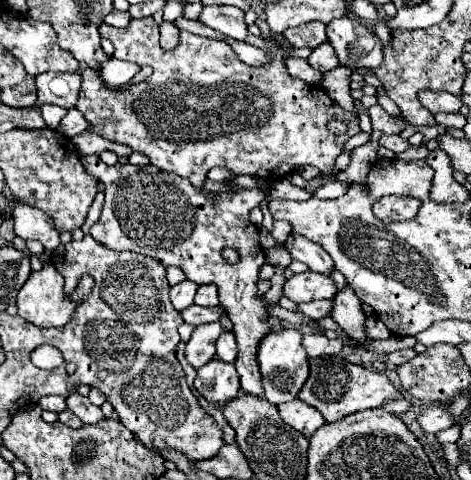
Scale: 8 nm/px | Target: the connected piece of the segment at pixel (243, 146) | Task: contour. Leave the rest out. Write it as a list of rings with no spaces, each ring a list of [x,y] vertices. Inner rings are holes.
[[[154,18],[132,20],[126,28],[102,24],[100,36],[114,42],[114,58],[134,62],[138,66],[152,66],[154,72],[148,80],[132,86],[130,90],[110,92],[92,70],[84,70],[76,108],[92,124],[90,132],[96,132],[102,138],[126,144],[132,150],[146,154],[154,166],[184,176],[194,186],[200,186],[208,170],[214,166],[224,166],[234,176],[250,174],[268,182],[284,178],[302,166],[316,166],[322,174],[330,174],[338,154],[342,152],[344,142],[360,132],[358,116],[342,110],[334,100],[328,98],[322,88],[300,82],[286,72],[284,54],[270,50],[270,62],[252,68],[236,56],[228,42],[202,38],[184,30],[180,32],[178,48],[172,52],[164,52],[158,44],[160,32]],[[330,120],[346,120],[348,130],[344,134],[332,134],[326,128]]]

